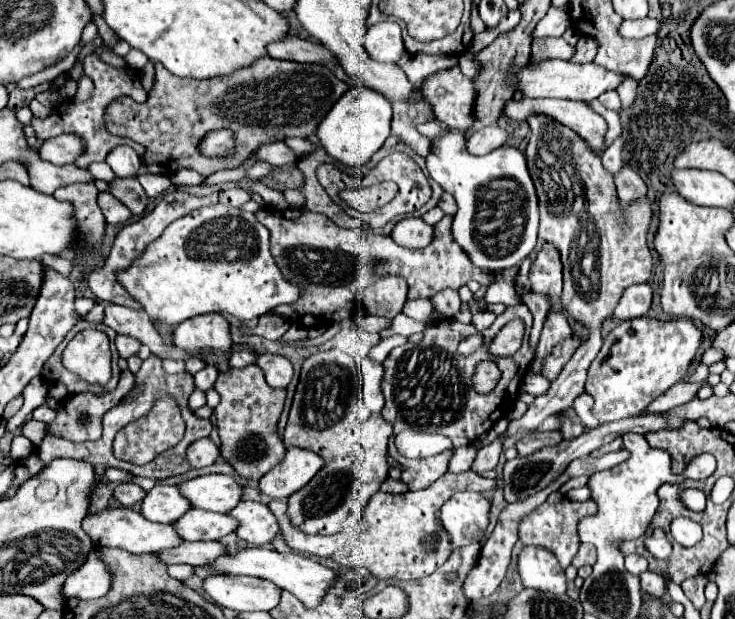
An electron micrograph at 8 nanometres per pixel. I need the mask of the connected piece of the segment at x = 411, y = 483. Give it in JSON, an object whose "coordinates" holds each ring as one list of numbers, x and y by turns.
{"coordinates":[[394,438,388,442,390,456,402,466,402,482,408,486,408,490,424,490,432,486,440,476,448,472,448,458,452,458,452,450,446,450,432,458,420,458,420,460,408,460,398,454,394,446]]}

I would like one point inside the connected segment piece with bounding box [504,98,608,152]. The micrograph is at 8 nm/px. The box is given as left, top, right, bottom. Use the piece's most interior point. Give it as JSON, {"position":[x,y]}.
{"position":[580,117]}

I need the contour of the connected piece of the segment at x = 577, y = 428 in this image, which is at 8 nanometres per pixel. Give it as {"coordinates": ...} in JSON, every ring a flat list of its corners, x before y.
{"coordinates":[[564,412,562,414,556,414,556,418,560,420,560,432,564,436,564,440,572,440,572,438,578,438,582,432,584,432,584,426,582,424,576,424,572,422]]}

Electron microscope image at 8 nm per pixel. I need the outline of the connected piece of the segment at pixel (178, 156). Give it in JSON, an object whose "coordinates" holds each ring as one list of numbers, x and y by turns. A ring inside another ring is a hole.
{"coordinates":[[260,58,254,66,236,70,234,74,192,80,170,74,156,62,156,80,144,104,132,98,116,98,106,110,106,130,114,136,132,138,146,144,140,174,172,176,182,168,192,168,204,176,218,170,238,168,246,158,266,142,284,140,288,136,308,138,316,132,322,118,350,86,334,76,326,66,298,64,274,58],[212,130,232,130,234,152,230,156,204,156,198,150,200,140]]}

